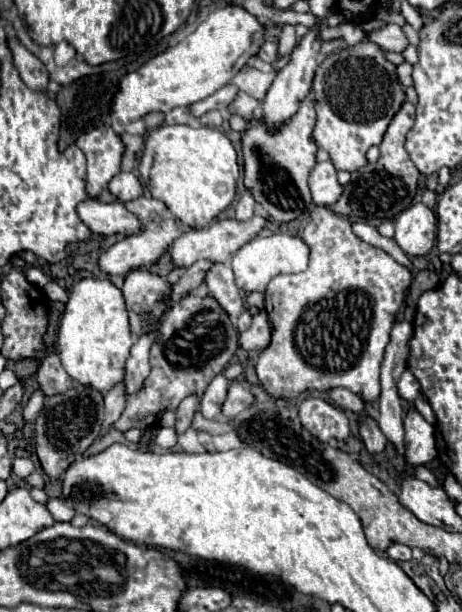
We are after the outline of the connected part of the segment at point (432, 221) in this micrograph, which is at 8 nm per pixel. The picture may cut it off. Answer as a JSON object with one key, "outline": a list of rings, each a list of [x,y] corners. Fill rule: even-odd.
{"outline":[[[424,203],[406,207],[394,221],[396,243],[410,257],[424,257],[436,241],[436,215]]]}

